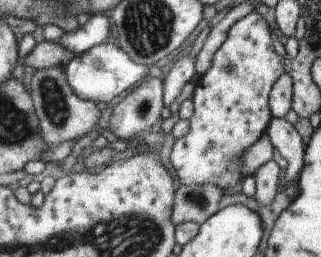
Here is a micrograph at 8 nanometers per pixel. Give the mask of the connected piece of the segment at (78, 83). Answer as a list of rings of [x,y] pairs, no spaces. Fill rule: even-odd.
[[[104,42],[86,53],[77,55],[64,70],[70,87],[79,98],[94,103],[109,103],[118,99],[118,96],[125,96],[129,90],[133,90],[148,79],[150,65],[134,62],[134,58],[122,46]]]

